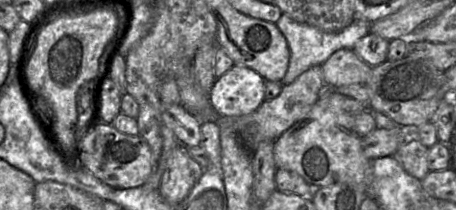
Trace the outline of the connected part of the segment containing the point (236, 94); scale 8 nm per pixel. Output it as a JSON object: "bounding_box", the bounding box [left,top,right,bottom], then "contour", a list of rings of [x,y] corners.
{"bounding_box":[209,66,265,116],"contour":[[[234,66],[218,77],[209,93],[218,116],[242,116],[255,111],[265,100],[265,80],[246,66]]]}

